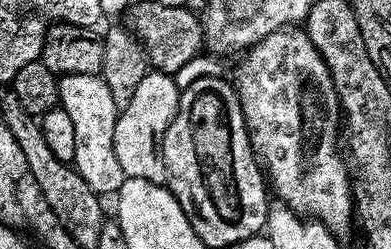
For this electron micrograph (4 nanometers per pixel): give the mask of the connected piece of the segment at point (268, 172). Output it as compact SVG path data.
M292 25L289 27L283 27L280 31L274 31L273 33L269 33L262 39L259 43L254 43L250 49L246 52L247 55L243 59L243 64L239 67L239 72L236 73L235 79L233 78L233 86L236 91L239 92L239 103L243 106L243 116L245 117L245 121L247 122L247 130L251 137L251 146L258 158L261 160L262 166L265 168L265 175L266 178L269 180L270 186L273 188L274 194L275 191L279 194L278 202L280 204L286 205L291 208L292 211L304 216L310 217L312 220L321 222L327 226L328 229L331 230L332 233L340 233L339 231L343 231L346 229L347 226L352 226L353 223L353 180L349 174L349 167L348 164L345 162L344 156L341 154L339 156L339 151L335 146L340 146L341 143L341 108L339 105L339 98L337 97L337 93L335 92L335 86L333 85L333 77L329 73L329 69L325 65L325 61L321 57L321 53L317 53L317 49L313 45L313 41L309 41L309 37L307 36L306 30L300 29L298 26Z

